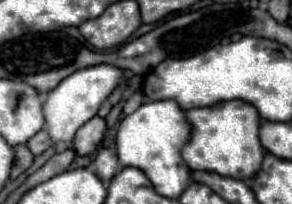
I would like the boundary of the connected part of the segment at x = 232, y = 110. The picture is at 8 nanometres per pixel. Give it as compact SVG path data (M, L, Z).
M230 100L214 104L212 108L184 110L184 116L190 124L190 140L182 148L182 158L190 170L220 172L220 176L236 180L248 180L260 170L264 148L258 140L260 116L252 104L244 100Z

